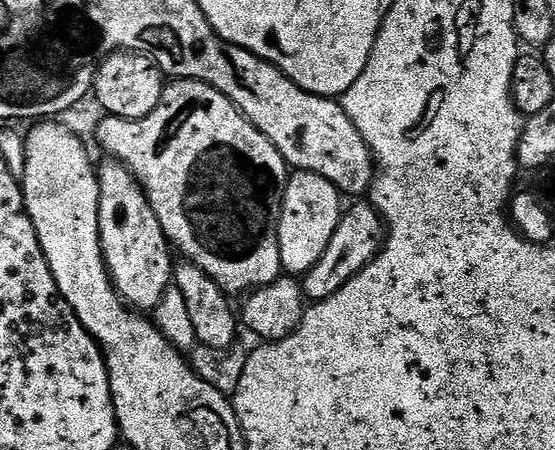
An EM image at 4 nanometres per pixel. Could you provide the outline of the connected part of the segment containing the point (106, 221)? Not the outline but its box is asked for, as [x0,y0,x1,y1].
[96,158,172,309]

